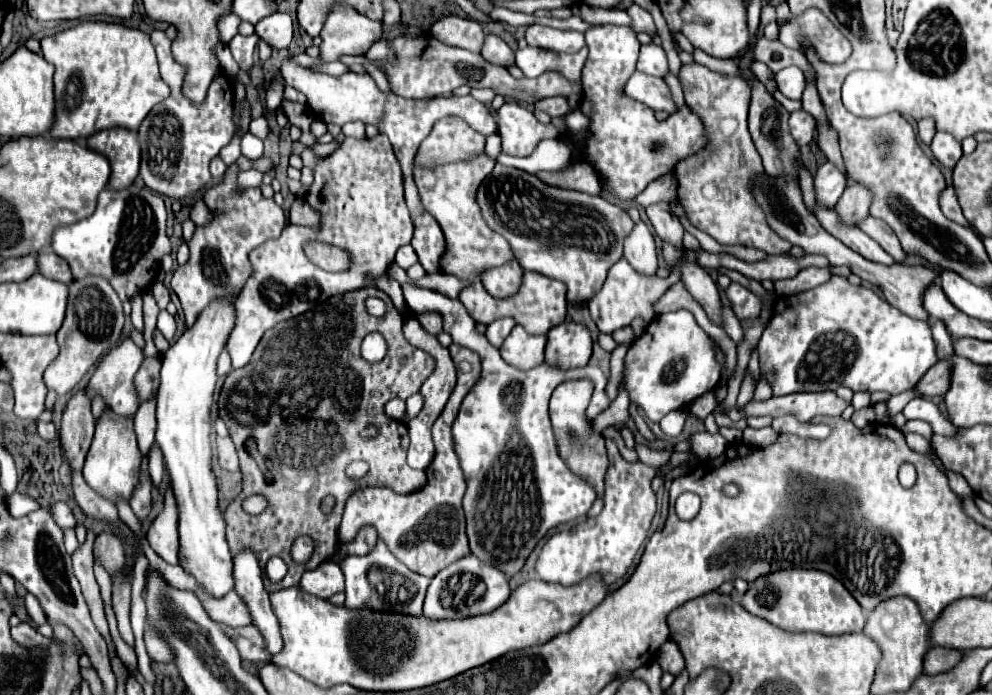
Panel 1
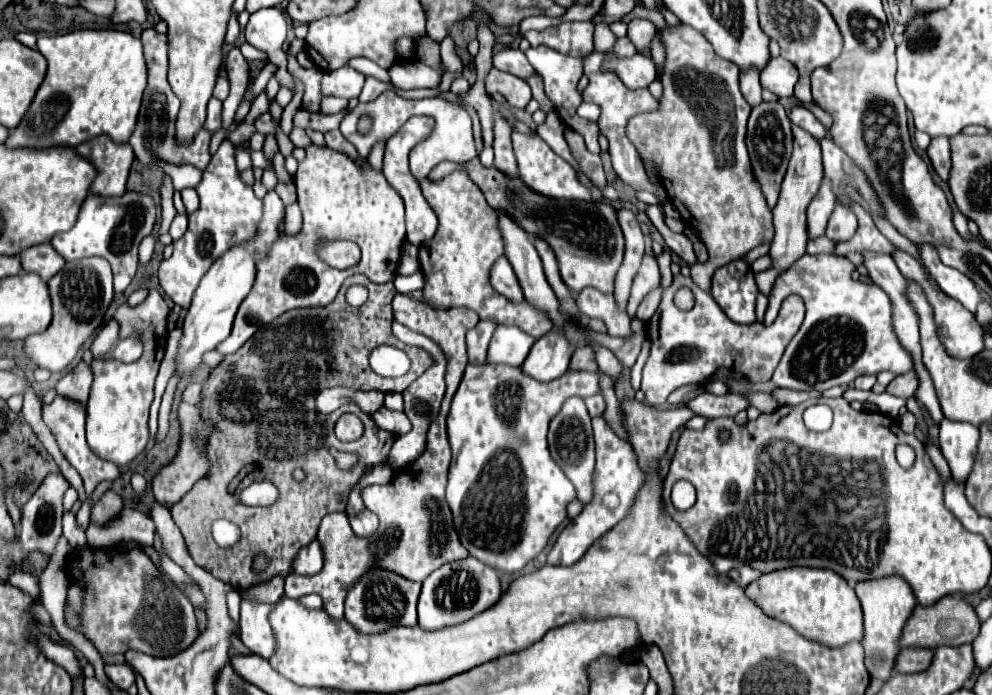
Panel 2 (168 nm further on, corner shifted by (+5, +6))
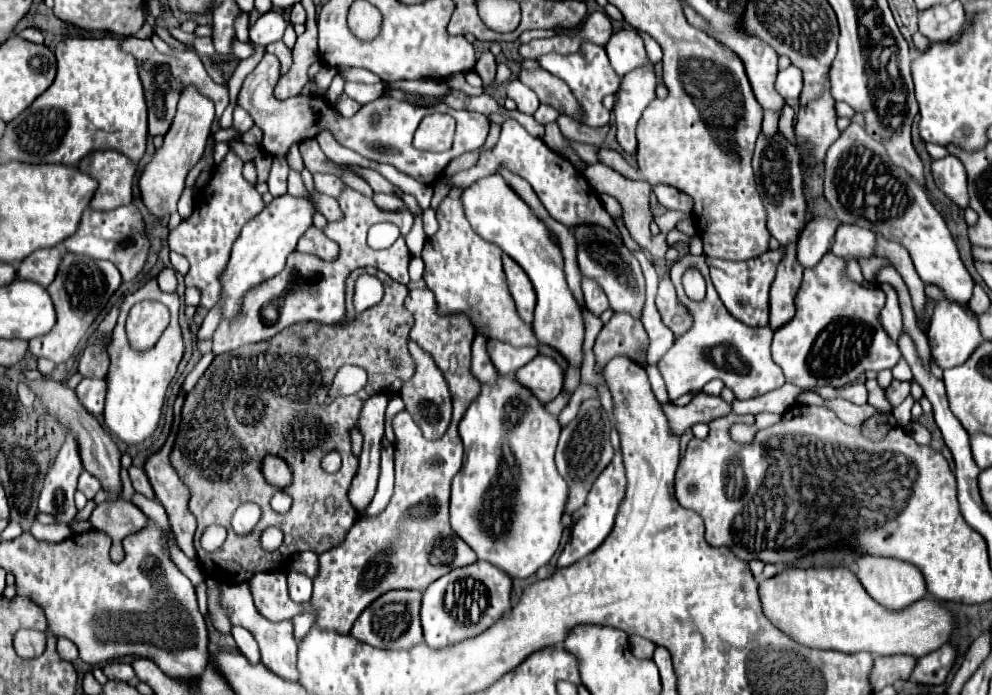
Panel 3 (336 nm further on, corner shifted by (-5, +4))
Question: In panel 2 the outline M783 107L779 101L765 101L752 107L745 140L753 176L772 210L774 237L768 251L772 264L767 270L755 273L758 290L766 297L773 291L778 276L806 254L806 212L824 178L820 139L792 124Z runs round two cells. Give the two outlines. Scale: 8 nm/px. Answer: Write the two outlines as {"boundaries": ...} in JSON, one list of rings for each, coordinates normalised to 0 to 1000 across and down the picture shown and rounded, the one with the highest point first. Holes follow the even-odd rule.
{"boundaries":[[[[785,145],[767,147],[758,154],[752,186],[752,212],[759,253],[776,302],[781,299],[799,216],[798,176]]],[[[798,178],[798,193],[798,224],[789,258],[785,286],[778,302],[780,341],[774,361],[778,380],[773,388],[761,393],[764,417],[772,427],[775,427],[779,419],[784,397],[795,388],[797,381],[813,365],[815,350],[813,305],[816,292],[824,281],[825,271],[828,269],[831,256],[827,200],[822,199],[819,191],[813,190],[810,184],[802,181],[802,178]]]]}

